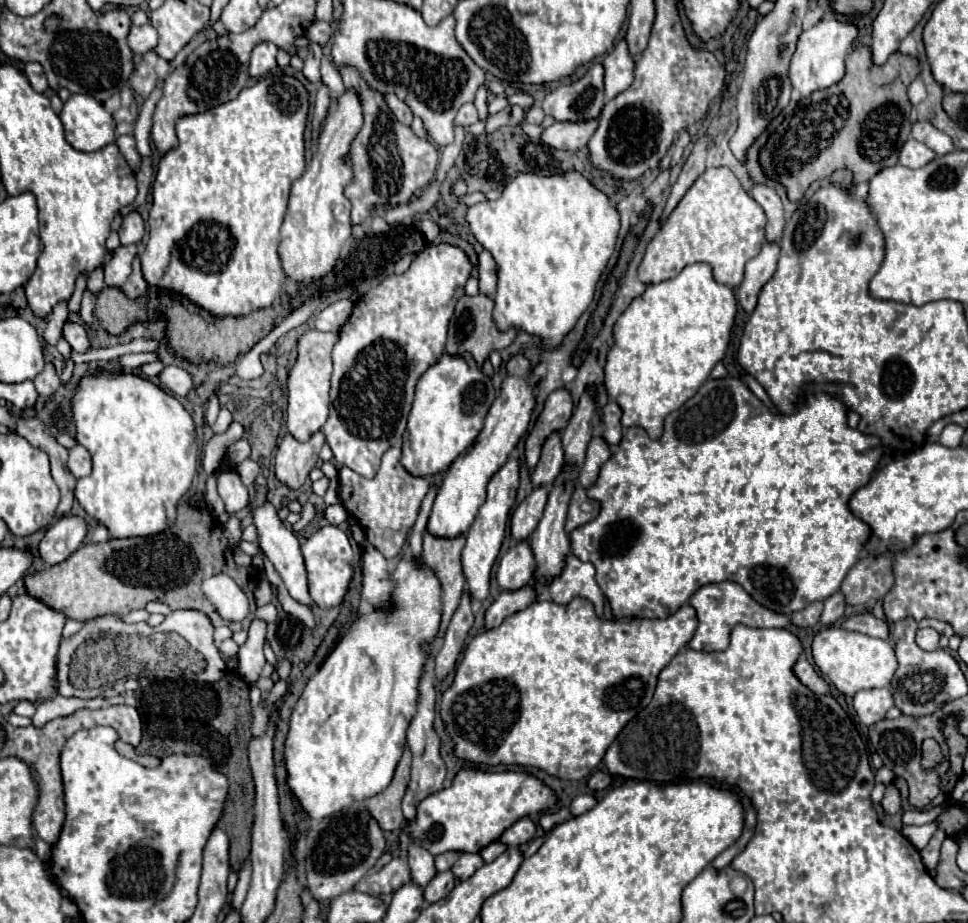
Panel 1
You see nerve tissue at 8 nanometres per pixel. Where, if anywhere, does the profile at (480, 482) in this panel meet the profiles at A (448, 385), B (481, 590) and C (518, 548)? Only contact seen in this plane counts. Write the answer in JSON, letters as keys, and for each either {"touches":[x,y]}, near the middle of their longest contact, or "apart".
{"A":{"touches":[477,435]},"B":{"touches":[486,495]},"C":"apart"}

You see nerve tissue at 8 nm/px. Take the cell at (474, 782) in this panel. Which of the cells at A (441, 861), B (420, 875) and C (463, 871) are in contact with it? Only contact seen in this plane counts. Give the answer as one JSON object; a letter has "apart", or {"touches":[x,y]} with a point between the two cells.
{"A":{"touches":[447,851]},"B":{"touches":[420,847]},"C":{"touches":[469,852]}}

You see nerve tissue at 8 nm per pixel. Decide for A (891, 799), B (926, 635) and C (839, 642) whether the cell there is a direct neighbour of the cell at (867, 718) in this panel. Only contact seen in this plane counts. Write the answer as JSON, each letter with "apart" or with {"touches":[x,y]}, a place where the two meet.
{"A":"apart","B":"apart","C":{"touches":[870,688]}}

